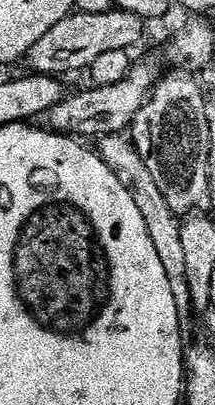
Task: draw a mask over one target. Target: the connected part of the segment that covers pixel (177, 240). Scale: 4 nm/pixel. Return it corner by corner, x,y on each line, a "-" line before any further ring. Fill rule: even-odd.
104,134
97,142
97,153
104,164
125,184
129,196
133,196
141,216
145,216
145,228
149,228
149,240
153,240
153,248
157,248
157,256
165,268
165,276
169,276
169,288
173,288
173,300
177,300
177,312
180,323
187,324
193,318
191,301
189,300
189,284
185,280
185,255
181,244
181,222
171,211
165,196
161,196
161,188
153,181
149,168
145,168
145,160
137,152
135,143
123,134

